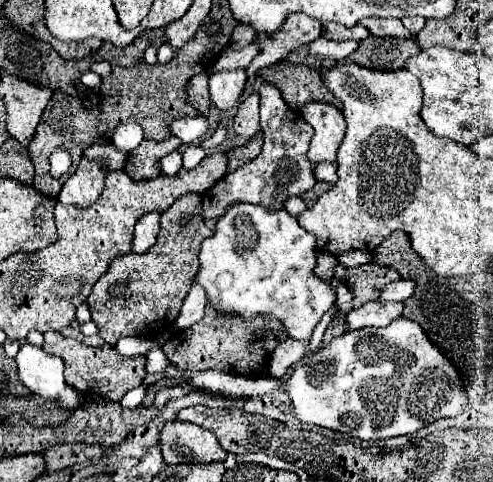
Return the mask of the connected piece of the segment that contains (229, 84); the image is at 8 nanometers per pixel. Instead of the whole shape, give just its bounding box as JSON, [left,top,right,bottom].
[209,68,247,111]

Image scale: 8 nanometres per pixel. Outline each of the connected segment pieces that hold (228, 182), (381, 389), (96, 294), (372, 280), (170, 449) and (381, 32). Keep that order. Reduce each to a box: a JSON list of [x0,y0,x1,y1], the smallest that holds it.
[[201,84,317,220],[145,318,463,440],[87,194,213,346],[333,262,401,308],[161,422,227,464],[359,18,411,38]]

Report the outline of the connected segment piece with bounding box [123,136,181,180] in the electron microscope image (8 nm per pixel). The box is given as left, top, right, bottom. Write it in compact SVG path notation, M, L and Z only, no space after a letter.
M169 136L167 140L161 142L153 142L153 140L143 140L141 146L137 146L133 152L129 152L127 164L125 164L125 172L133 178L133 180L147 180L147 178L157 178L161 176L157 160L167 156L169 152L179 148L179 138Z

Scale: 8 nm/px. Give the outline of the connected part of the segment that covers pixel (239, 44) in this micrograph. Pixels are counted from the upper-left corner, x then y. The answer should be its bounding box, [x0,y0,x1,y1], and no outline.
[229,24,255,48]

